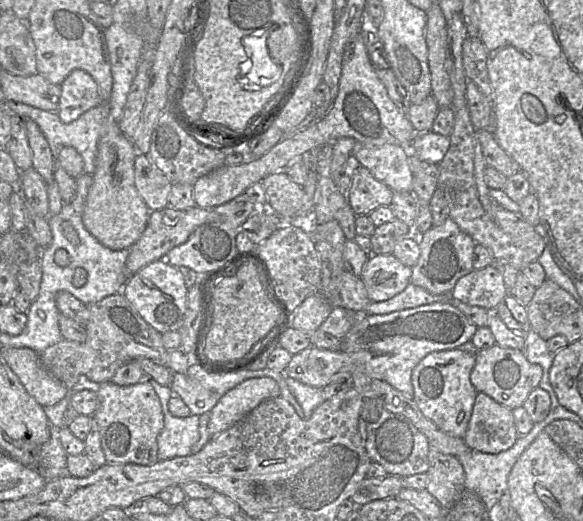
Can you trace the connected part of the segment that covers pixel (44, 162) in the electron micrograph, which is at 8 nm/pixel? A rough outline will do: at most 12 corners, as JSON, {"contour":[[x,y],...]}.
{"contour":[[24,120],[32,167],[46,185],[54,181],[55,160],[39,126]]}

